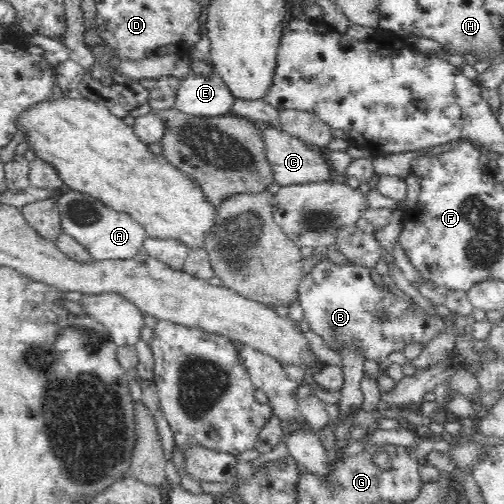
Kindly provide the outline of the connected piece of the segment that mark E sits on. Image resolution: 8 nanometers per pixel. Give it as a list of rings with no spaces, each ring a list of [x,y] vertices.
[[[190,70],[180,81],[173,108],[195,116],[222,116],[232,113],[235,99],[216,70],[207,73]]]

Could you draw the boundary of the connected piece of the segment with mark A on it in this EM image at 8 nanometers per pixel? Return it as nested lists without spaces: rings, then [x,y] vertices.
[[[69,191],[58,198],[61,230],[76,237],[93,260],[124,260],[142,252],[146,229],[129,214],[108,208],[89,194]]]

